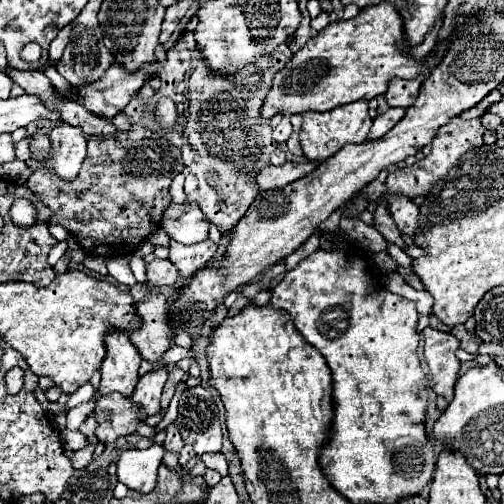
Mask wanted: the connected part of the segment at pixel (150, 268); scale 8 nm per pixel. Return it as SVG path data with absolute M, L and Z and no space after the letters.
M155 258L151 264L147 264L147 282L149 288L153 286L173 286L179 278L179 270L171 260L159 260Z

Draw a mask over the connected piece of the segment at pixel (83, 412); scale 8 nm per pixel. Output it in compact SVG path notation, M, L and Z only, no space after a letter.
M91 398L87 404L81 404L81 406L73 408L73 410L68 410L66 429L71 431L78 430L87 418L87 414L89 414L93 408L95 408L95 398Z

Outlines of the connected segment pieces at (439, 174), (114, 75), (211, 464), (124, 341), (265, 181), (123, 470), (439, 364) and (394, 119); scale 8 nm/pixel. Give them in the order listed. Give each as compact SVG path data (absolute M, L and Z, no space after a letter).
M451 118L445 126L441 126L441 130L437 130L435 138L433 138L433 148L431 148L431 154L425 156L423 160L417 160L411 166L405 166L393 174L387 176L387 182L385 182L385 188L387 192L397 192L397 194L403 194L403 196L425 196L429 194L429 190L435 186L435 182L439 182L441 178L445 178L445 174L453 168L453 164L457 164L457 160L473 150L473 148L479 148L483 146L483 134L485 134L485 128L481 126L481 122L475 118L475 120L461 120L461 118Z
M149 62L149 66L141 66L141 70L129 74L129 70L121 70L121 66L113 64L97 82L75 90L75 94L83 98L83 106L93 114L113 118L129 104L137 90L141 90L155 66L157 62Z
M215 452L215 454L203 454L201 456L205 466L211 470L217 470L221 476L227 476L227 460L223 456L223 452Z
M109 330L105 336L107 354L101 364L101 384L99 396L109 392L121 392L131 396L135 382L139 380L137 370L140 368L141 356L137 348L131 344L129 334L121 330Z
M285 162L283 166L265 166L255 182L261 190L269 190L269 188L283 188L307 174L311 174L315 168L317 168L319 162L299 162L299 164L293 164L293 162Z
M149 446L145 450L129 448L117 460L117 478L127 488L151 492L157 482L157 468L163 460L163 446Z
M431 326L423 330L423 338L431 388L449 402L453 398L453 386L461 368L461 360L455 356L459 350L459 340L453 334L439 332Z
M389 108L385 114L379 114L379 116L373 120L373 126L371 126L371 130L369 130L367 140L377 140L377 138L385 136L403 116L405 116L405 110L403 110L403 108Z

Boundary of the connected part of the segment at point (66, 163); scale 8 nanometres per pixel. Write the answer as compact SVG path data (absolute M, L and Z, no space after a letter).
M63 124L63 126L55 126L51 130L49 138L51 138L53 154L49 154L49 158L45 158L45 160L33 158L27 160L28 168L20 174L19 185L25 184L29 176L42 167L55 170L55 174L59 178L63 178L65 182L73 182L73 178L77 178L81 162L87 154L85 134L69 124Z

